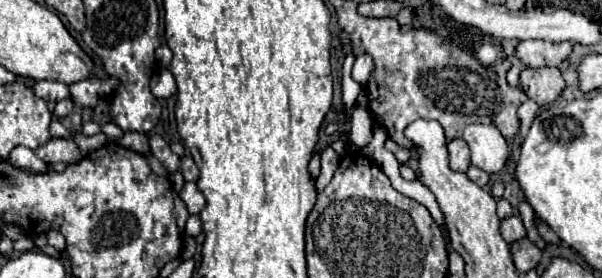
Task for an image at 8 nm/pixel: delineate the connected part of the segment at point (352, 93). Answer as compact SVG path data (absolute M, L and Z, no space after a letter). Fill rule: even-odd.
M351 52L345 56L342 69L342 101L345 109L352 108L356 104L356 99L362 90L362 86L356 83L351 77L355 55Z

